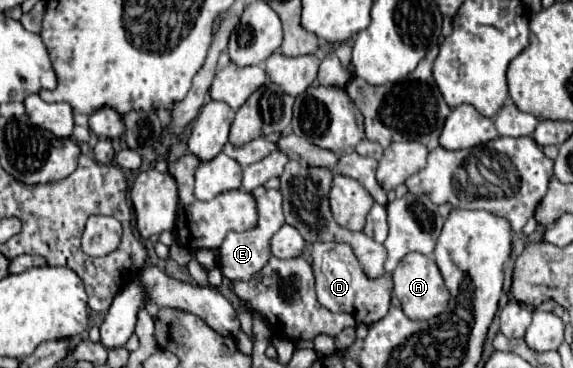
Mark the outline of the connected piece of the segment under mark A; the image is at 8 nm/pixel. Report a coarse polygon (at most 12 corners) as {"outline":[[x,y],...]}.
{"outline":[[408,253],[394,293],[410,319],[432,319],[450,295],[432,257]]}

